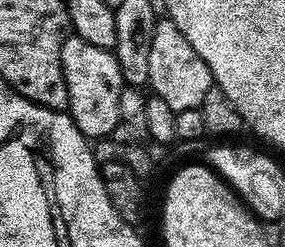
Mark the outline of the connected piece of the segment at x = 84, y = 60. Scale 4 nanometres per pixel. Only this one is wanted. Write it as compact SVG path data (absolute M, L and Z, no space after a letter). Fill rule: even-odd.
M69 36L61 48L61 68L69 88L67 110L79 131L88 140L103 140L114 135L111 133L121 126L121 92L125 85L114 53L97 48L97 44L89 44L89 40Z

